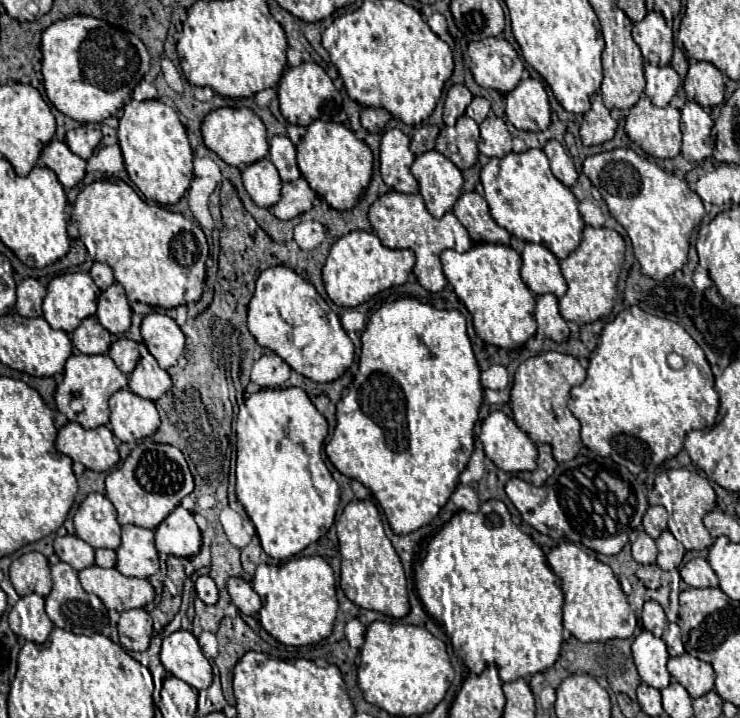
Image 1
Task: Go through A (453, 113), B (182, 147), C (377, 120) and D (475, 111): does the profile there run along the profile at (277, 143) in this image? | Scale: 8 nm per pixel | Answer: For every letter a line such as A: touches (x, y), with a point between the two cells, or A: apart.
A: apart
B: apart
C: apart
D: apart

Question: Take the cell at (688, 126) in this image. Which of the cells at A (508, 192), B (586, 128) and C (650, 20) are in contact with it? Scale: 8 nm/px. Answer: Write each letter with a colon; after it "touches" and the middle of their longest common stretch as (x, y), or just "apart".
A: apart
B: apart
C: apart

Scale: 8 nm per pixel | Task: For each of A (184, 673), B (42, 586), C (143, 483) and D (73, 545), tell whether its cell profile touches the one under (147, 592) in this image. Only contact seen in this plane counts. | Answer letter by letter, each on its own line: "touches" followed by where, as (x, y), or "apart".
A: apart
B: apart
C: apart
D: touches (86, 568)

